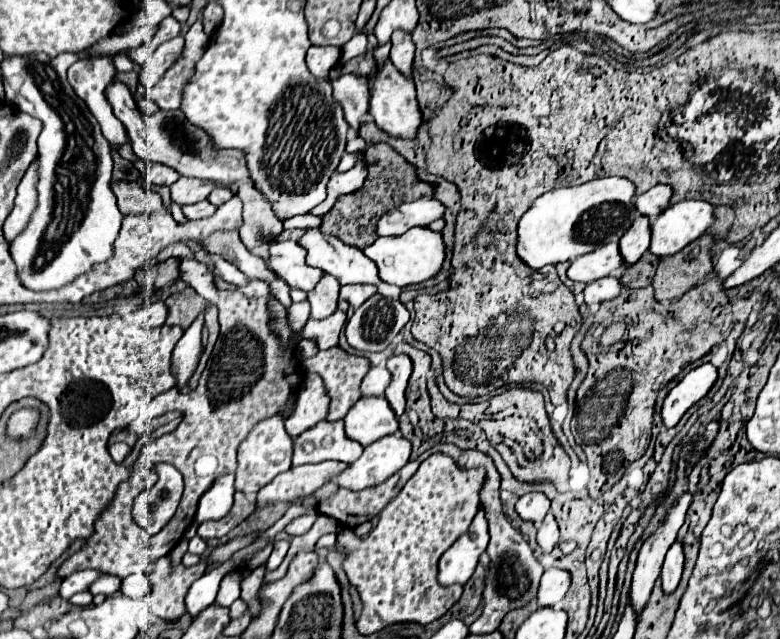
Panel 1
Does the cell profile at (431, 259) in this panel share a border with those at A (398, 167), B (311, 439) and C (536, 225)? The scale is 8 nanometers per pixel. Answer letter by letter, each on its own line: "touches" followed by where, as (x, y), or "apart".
A: touches (371, 243)
B: apart
C: apart

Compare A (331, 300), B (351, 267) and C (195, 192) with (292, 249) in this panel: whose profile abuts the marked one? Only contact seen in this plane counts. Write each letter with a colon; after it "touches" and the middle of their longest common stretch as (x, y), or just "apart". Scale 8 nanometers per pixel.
A: touches (316, 284)
B: touches (307, 261)
C: apart

